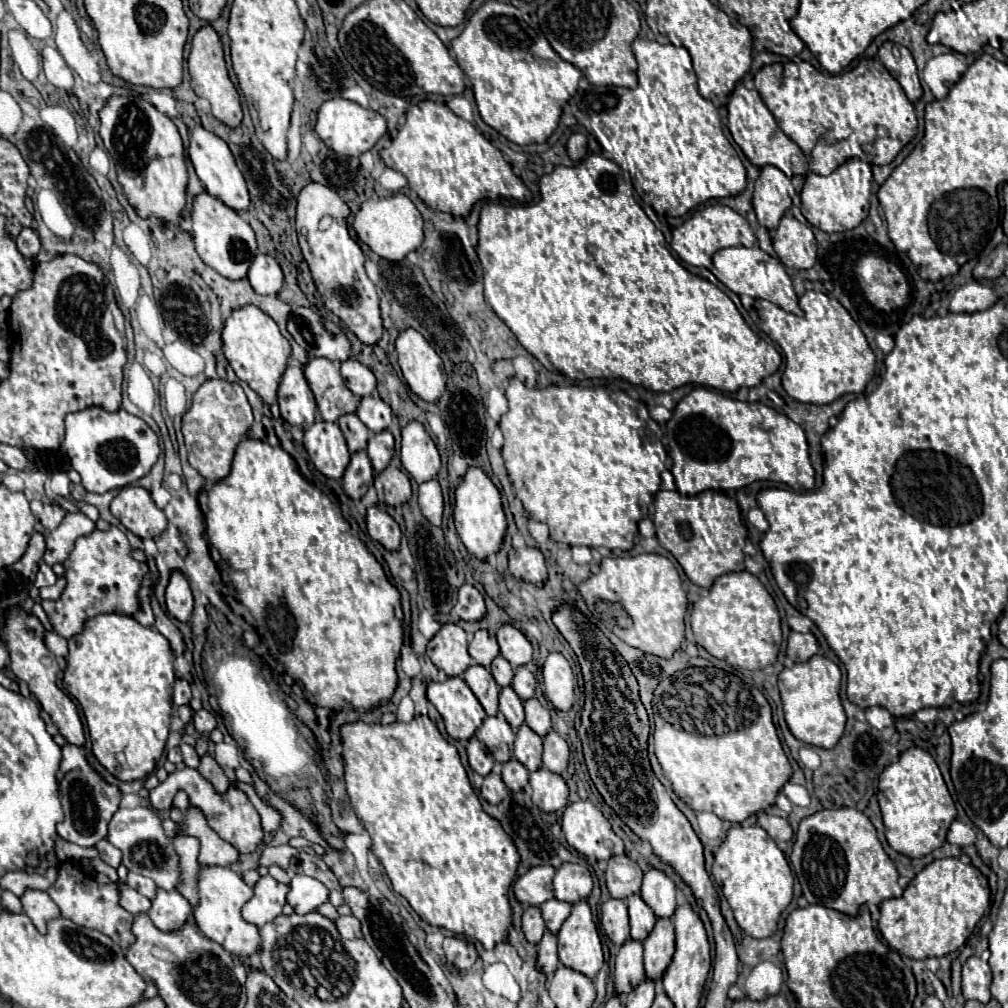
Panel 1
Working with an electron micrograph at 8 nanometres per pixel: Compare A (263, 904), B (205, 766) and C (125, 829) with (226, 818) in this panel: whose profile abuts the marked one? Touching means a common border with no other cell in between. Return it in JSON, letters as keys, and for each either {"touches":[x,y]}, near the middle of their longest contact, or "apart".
{"A":"apart","B":{"touches":[211,783]},"C":{"touches":[154,809]}}

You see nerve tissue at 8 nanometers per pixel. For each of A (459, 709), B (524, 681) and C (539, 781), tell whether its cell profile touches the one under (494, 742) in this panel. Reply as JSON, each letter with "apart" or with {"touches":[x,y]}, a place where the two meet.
{"A":{"touches":[480,725]},"B":"apart","C":"apart"}

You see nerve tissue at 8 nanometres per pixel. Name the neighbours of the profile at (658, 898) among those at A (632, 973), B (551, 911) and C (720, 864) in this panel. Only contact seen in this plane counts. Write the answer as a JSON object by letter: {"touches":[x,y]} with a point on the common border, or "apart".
{"A":"apart","B":"apart","C":"apart"}

